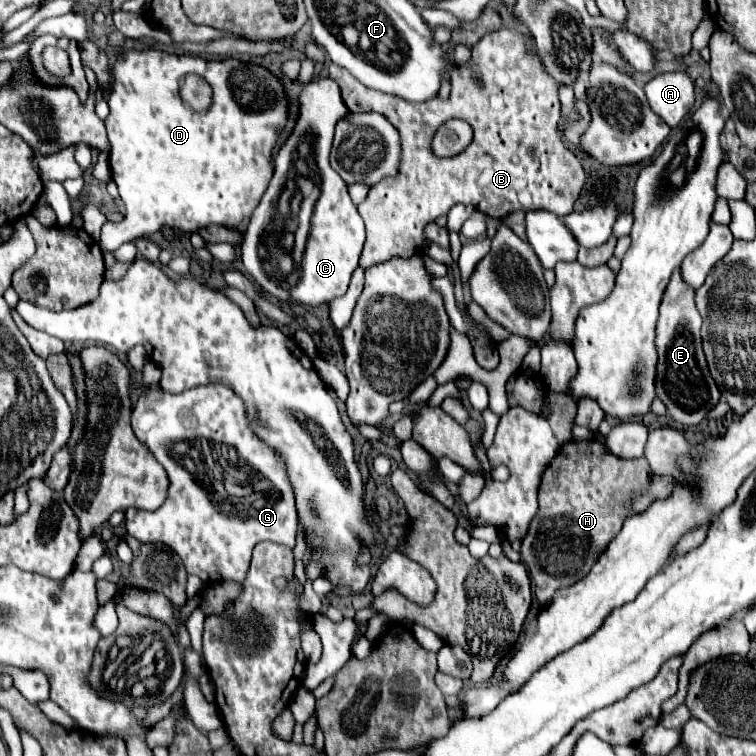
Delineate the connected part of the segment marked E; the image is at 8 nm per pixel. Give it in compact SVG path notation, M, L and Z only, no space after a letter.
M676 270L664 292L656 324L656 346L658 346L656 396L666 404L668 414L682 424L700 424L720 398L720 390L708 372L706 358L702 352L700 326L702 318L694 304L694 290L682 282L680 270Z

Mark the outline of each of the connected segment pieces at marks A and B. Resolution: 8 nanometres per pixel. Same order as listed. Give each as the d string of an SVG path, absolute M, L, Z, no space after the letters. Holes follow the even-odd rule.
M688 72L658 74L644 86L644 90L652 110L668 126L678 126L694 106L694 80Z
M501 30L484 36L472 49L472 60L468 66L454 68L450 76L450 98L442 100L438 96L414 104L408 100L398 100L396 96L386 96L378 90L366 88L360 80L356 80L346 68L330 64L330 78L338 82L342 90L342 98L350 112L378 112L398 128L402 140L402 164L398 166L398 176L386 176L370 188L370 196L358 206L358 212L366 224L366 244L362 250L360 266L370 268L374 264L392 260L392 258L410 258L420 254L426 244L424 228L428 222L434 222L438 216L448 214L454 204L474 206L484 214L484 206L490 210L490 218L504 218L510 212L522 210L530 212L543 207L556 216L566 216L574 210L574 202L580 196L584 186L584 170L580 160L562 144L558 138L558 118L560 118L560 100L558 100L558 84L550 80L544 72L542 64L538 64L538 54L534 54L530 38L518 30ZM460 118L472 126L474 138L468 148L452 158L436 158L430 150L430 142L434 132L446 120Z

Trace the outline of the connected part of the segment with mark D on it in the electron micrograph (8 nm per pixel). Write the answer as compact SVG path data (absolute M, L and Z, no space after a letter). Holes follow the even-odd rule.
M148 48L142 52L122 52L110 68L110 76L110 114L104 124L110 138L112 180L118 184L124 206L128 206L128 216L120 224L102 226L98 244L104 252L114 252L120 244L132 242L134 238L150 236L162 226L184 232L196 232L210 224L236 228L246 216L252 216L270 182L274 170L272 148L288 116L286 96L274 74L262 66L246 64L236 58L204 60L198 56L168 54ZM188 72L204 76L212 86L212 106L202 114L184 106L180 100L178 84Z

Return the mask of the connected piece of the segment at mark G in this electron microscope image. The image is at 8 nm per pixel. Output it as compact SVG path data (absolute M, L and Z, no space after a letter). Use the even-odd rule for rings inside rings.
M206 384L206 386L196 386L192 390L186 390L182 394L168 394L168 392L154 392L152 394L144 394L138 402L136 408L132 412L132 430L134 436L150 450L150 454L164 466L168 480L170 480L170 488L168 488L168 498L166 502L154 510L154 512L144 512L138 508L128 508L126 510L126 532L132 534L134 538L138 538L140 542L162 542L168 548L174 548L174 552L182 558L188 574L196 574L200 576L204 582L214 582L214 580L236 580L242 582L246 578L248 566L250 566L250 556L252 556L252 548L254 544L262 542L262 540L270 540L288 548L294 548L296 542L296 530L298 530L298 510L296 510L296 496L294 496L294 488L290 484L290 478L286 474L286 464L280 456L280 452L272 450L252 428L250 428L250 420L248 420L248 412L246 406L242 402L240 396L236 396L226 384ZM190 452L194 452L194 460L190 460L190 472L186 472L186 468L182 468L182 460L186 460L186 456L190 456ZM234 488L242 488L240 494L232 494L230 490Z

